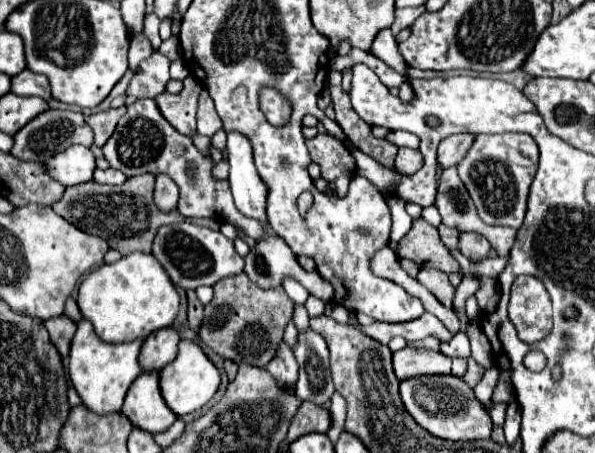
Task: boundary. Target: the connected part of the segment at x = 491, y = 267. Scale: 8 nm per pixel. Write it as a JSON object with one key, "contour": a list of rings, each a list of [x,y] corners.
{"contour":[[[452,251],[451,253],[461,265],[464,276],[493,277],[495,279],[501,275],[501,271],[507,265],[507,257],[493,257],[493,259],[483,259],[483,261],[473,263],[459,251]]]}

